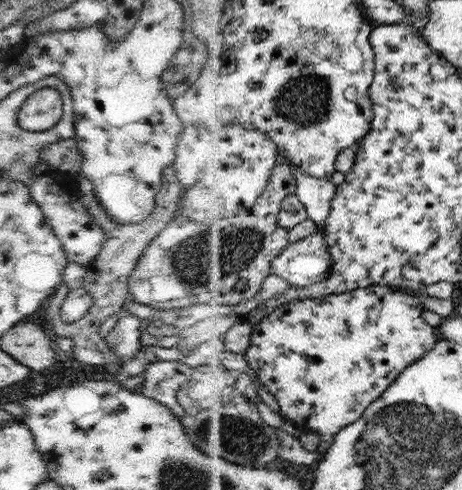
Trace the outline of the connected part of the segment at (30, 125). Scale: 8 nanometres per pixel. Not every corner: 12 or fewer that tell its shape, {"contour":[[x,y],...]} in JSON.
{"contour":[[48,87],[25,100],[18,114],[24,130],[56,126],[60,94]]}

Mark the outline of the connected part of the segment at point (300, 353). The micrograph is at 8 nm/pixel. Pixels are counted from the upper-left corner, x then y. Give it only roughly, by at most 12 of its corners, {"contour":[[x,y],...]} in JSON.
{"contour":[[386,285],[284,303],[244,354],[321,436],[437,346]]}

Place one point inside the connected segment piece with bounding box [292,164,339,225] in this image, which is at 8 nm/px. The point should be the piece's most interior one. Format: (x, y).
(318, 194)

